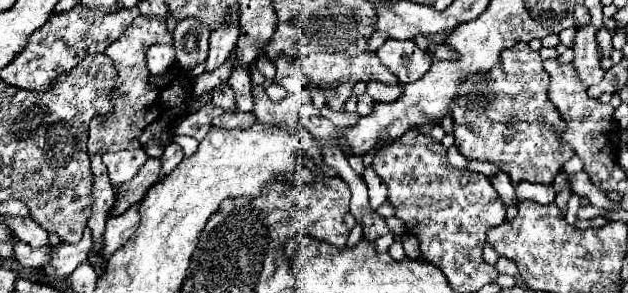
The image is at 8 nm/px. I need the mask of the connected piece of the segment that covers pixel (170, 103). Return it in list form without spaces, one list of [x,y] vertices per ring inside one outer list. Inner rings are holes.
[[[140,16],[104,52],[108,58],[112,58],[118,76],[114,86],[114,112],[110,116],[96,116],[94,122],[90,122],[90,136],[88,136],[88,154],[92,160],[92,168],[90,168],[92,170],[92,214],[88,218],[88,228],[92,230],[94,236],[94,248],[90,250],[88,262],[98,272],[98,276],[106,272],[106,260],[102,258],[100,248],[102,248],[102,232],[106,228],[108,212],[114,206],[114,192],[112,186],[108,186],[110,184],[108,172],[106,166],[102,164],[100,154],[146,148],[150,140],[158,140],[162,146],[166,146],[174,138],[174,126],[178,124],[178,120],[210,102],[210,92],[206,92],[204,96],[196,96],[194,80],[178,66],[170,66],[164,74],[152,76],[146,66],[145,54],[148,46],[152,44],[172,46],[174,36],[166,28],[166,20],[154,16]]]

